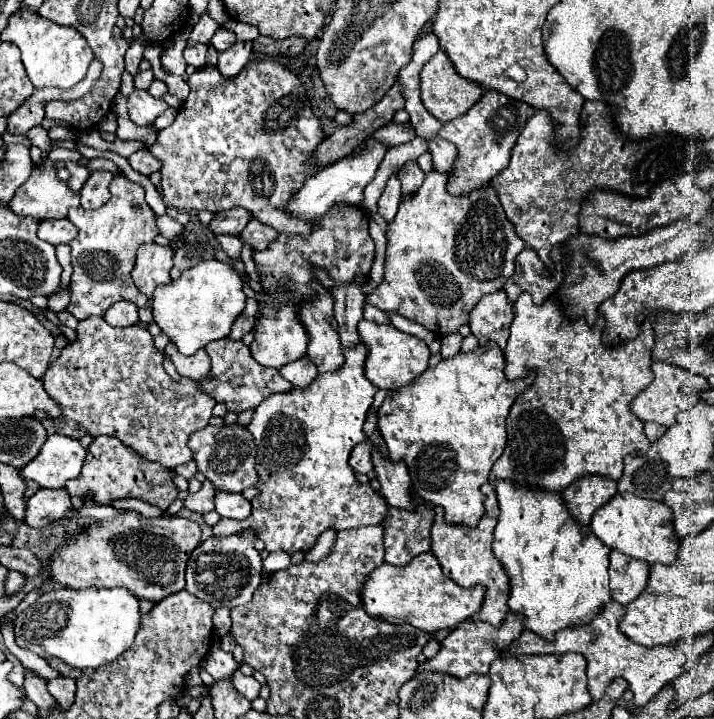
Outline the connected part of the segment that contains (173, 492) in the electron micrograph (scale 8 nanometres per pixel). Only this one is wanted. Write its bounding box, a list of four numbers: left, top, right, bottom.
[66,436,178,510]

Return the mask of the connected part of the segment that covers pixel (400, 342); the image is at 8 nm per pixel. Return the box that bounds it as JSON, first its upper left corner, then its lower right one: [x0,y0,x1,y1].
[358,320,430,390]

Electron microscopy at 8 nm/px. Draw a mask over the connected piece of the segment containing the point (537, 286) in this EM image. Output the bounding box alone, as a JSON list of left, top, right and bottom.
[504,248,564,304]

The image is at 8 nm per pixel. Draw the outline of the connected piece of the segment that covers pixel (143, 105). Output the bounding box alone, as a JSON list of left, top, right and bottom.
[128,90,168,124]

